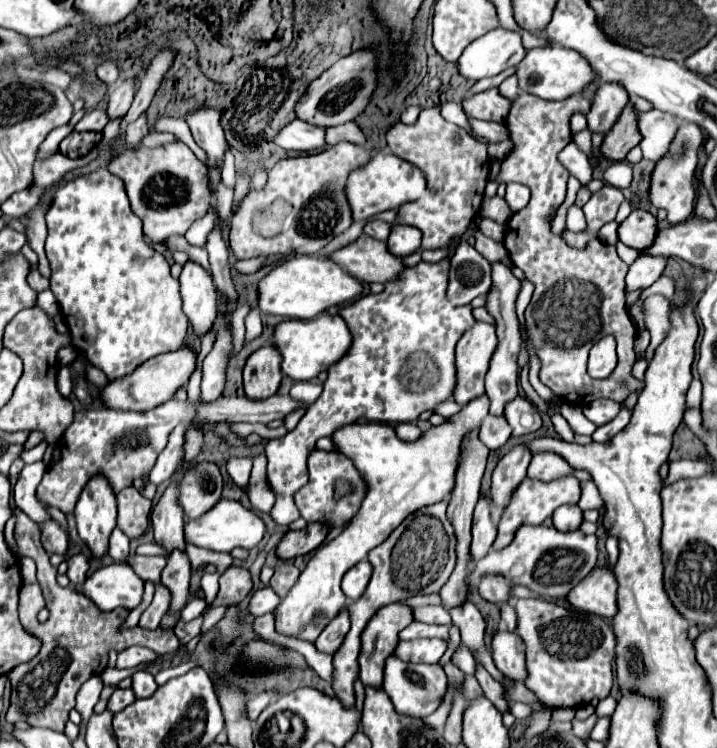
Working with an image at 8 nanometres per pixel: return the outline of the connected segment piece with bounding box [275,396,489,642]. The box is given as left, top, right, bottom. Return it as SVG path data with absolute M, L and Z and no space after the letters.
M483 396L465 404L463 410L447 424L427 430L417 442L399 440L393 426L381 422L353 422L337 428L331 434L335 448L351 458L357 470L369 482L369 492L351 524L347 524L347 528L331 542L317 548L313 558L307 562L307 568L301 572L299 582L291 588L287 598L283 598L275 620L279 632L311 642L317 640L321 630L347 602L341 590L345 572L361 562L371 548L379 546L411 512L415 512L415 508L435 504L449 496L455 484L461 440L467 430L477 430L481 426L481 420L487 416L487 412L489 400Z

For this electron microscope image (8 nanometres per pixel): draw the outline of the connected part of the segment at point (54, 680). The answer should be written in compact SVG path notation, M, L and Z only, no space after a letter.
M23 514L16 523L15 538L23 556L33 558L37 564L39 586L43 588L43 596L47 600L47 608L51 610L51 618L41 624L41 632L45 638L41 640L41 650L33 660L15 666L7 678L11 680L11 706L7 710L7 722L15 724L19 720L29 722L31 726L43 726L57 732L63 732L69 710L75 708L77 690L91 678L105 670L109 652L129 646L143 646L153 650L155 654L165 654L177 650L179 640L175 638L171 628L125 628L121 630L125 618L129 616L127 608L117 608L113 612L103 612L91 604L83 594L79 594L73 586L61 588L57 584L57 568L51 566L49 554L39 544L39 526Z

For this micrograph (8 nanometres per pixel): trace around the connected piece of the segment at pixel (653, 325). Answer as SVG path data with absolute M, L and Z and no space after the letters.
M649 296L645 302L645 324L651 332L651 344L645 352L647 362L651 362L651 356L655 354L655 348L665 340L665 336L671 330L671 304L663 296Z

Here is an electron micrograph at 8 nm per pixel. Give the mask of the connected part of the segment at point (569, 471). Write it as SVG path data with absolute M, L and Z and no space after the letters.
M555 454L533 456L527 476L533 480L541 480L541 482L551 482L561 476L575 476L575 478L579 478L579 481L591 479L586 470L573 470L567 462L563 462L561 456L555 456Z

